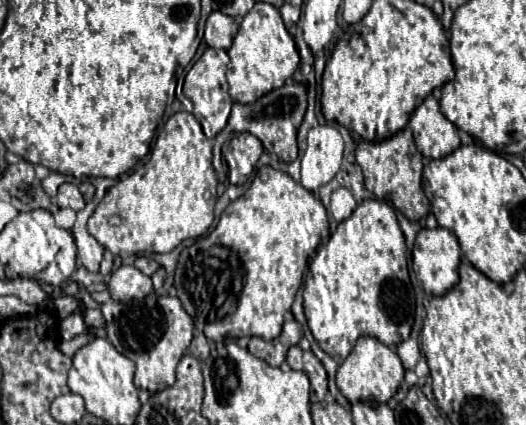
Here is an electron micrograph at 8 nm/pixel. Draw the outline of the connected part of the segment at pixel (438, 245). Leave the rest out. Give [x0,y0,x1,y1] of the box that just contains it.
[413,228,461,296]

